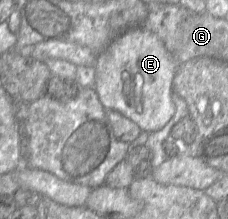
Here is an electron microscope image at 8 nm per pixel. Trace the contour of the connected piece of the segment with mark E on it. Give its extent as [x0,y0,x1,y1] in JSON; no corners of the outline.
[93,27,178,132]

